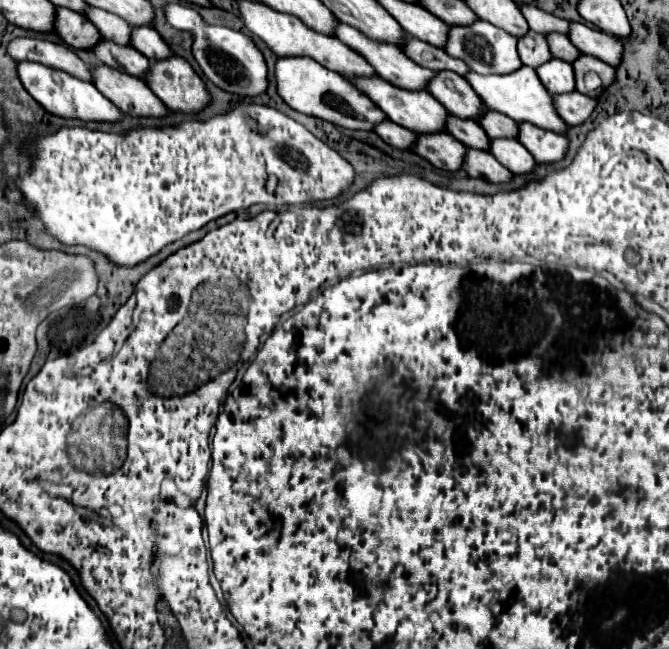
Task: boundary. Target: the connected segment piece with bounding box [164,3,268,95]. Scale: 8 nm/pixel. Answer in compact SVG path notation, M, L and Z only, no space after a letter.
M166 3L164 15L174 29L190 31L194 35L194 45L192 45L194 59L198 61L200 69L214 85L238 95L258 95L266 89L268 69L264 57L248 35L220 25L206 25L200 13L184 3Z

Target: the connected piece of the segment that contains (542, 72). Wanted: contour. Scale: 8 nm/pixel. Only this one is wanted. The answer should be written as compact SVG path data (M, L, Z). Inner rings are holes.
M552 57L552 59L546 61L544 65L540 65L540 67L536 69L536 73L538 73L538 79L542 81L542 85L544 85L552 95L574 91L572 65L566 63L566 61L562 61L562 59Z

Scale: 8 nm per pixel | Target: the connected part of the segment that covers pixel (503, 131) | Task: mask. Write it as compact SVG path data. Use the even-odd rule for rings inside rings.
M486 109L476 121L486 131L486 135L490 139L496 139L496 137L516 137L516 121L510 119L508 115L502 115L498 111Z

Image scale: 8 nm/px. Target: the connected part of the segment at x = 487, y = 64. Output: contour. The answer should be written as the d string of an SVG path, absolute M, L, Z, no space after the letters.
M476 19L472 25L450 25L444 51L452 57L462 59L476 73L504 75L508 71L516 71L516 67L522 67L518 51L516 51L516 37L506 33L500 27L494 27L492 23L488 23L484 19Z

